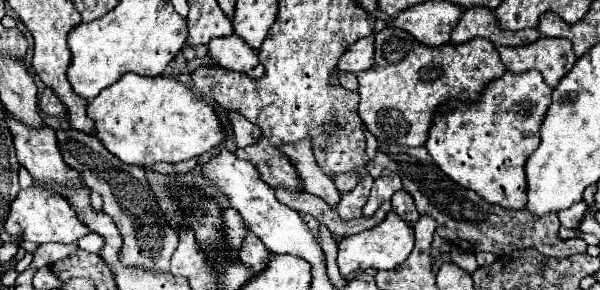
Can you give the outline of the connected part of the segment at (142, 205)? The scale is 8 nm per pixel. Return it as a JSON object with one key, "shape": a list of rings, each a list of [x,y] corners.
{"shape":[[[56,129],[58,147],[66,165],[80,173],[86,185],[100,193],[104,199],[104,213],[110,215],[122,235],[122,249],[118,253],[122,265],[142,267],[150,271],[170,271],[170,257],[178,245],[178,231],[172,229],[162,213],[142,167],[122,165],[94,135],[74,131],[74,129]]]}

